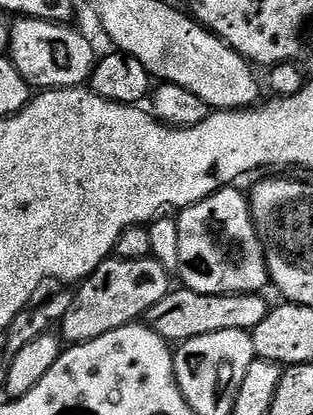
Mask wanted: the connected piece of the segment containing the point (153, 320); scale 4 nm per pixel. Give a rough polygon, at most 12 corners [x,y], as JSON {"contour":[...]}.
{"contour":[[172,289],[144,322],[174,345],[224,329],[253,332],[262,293]]}

